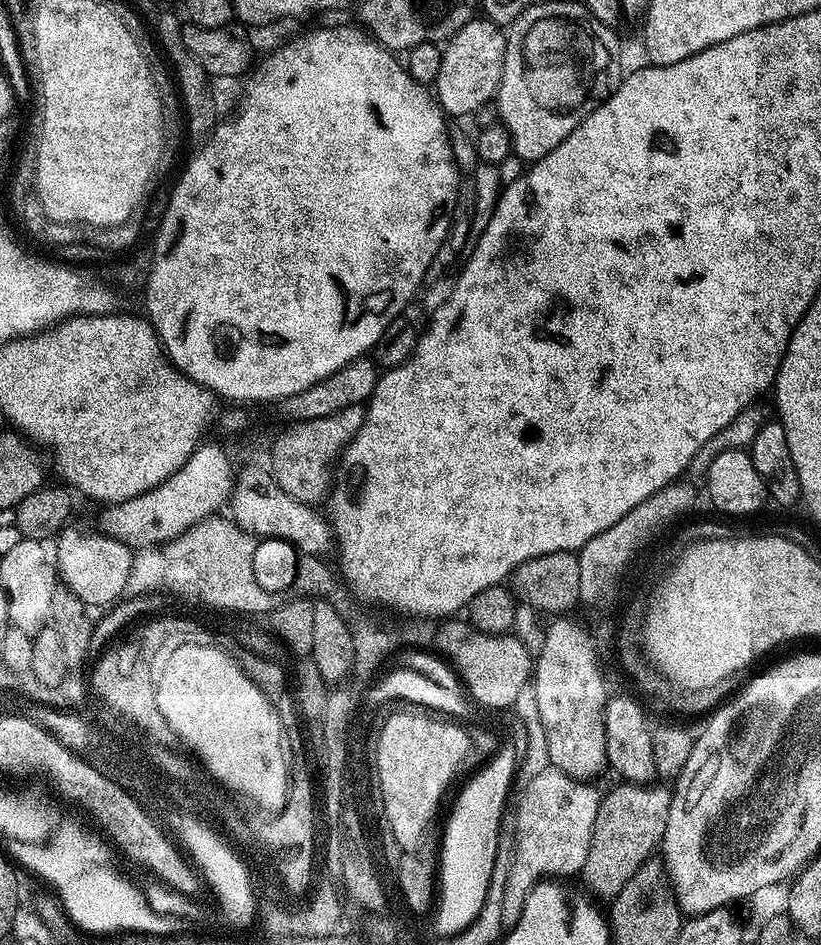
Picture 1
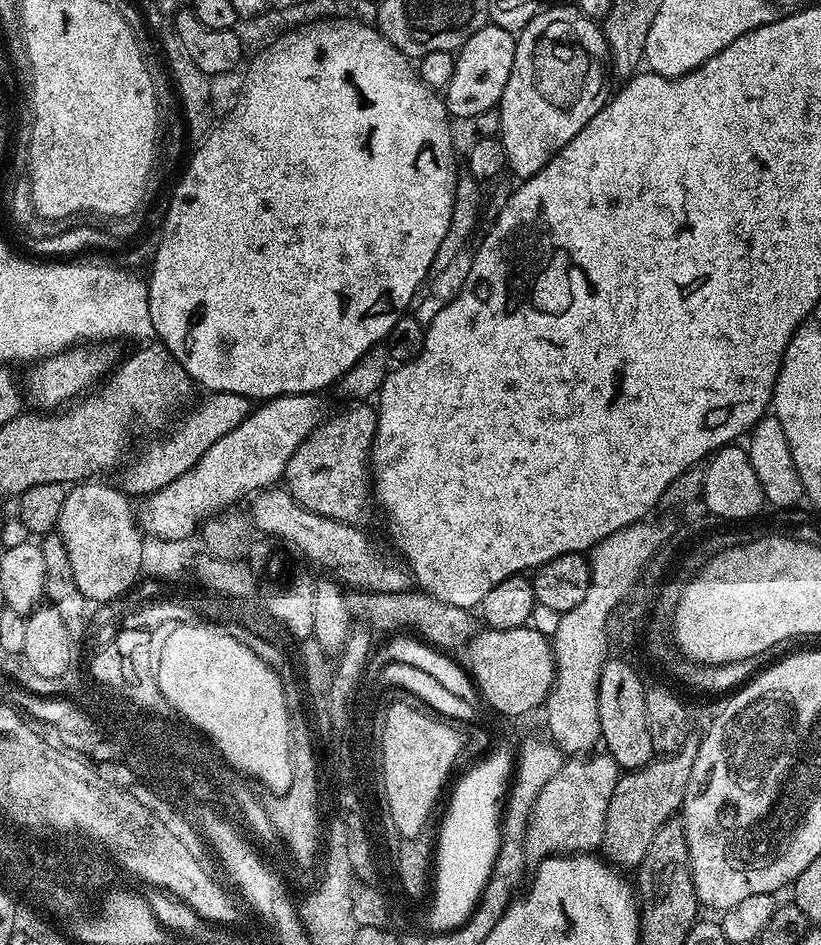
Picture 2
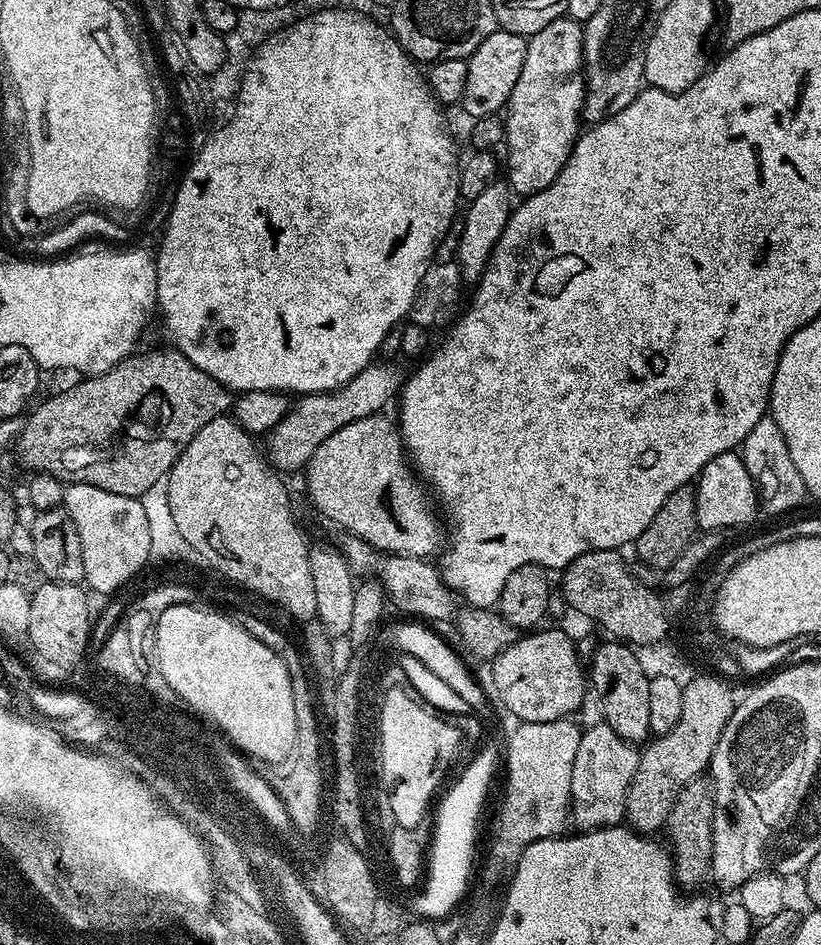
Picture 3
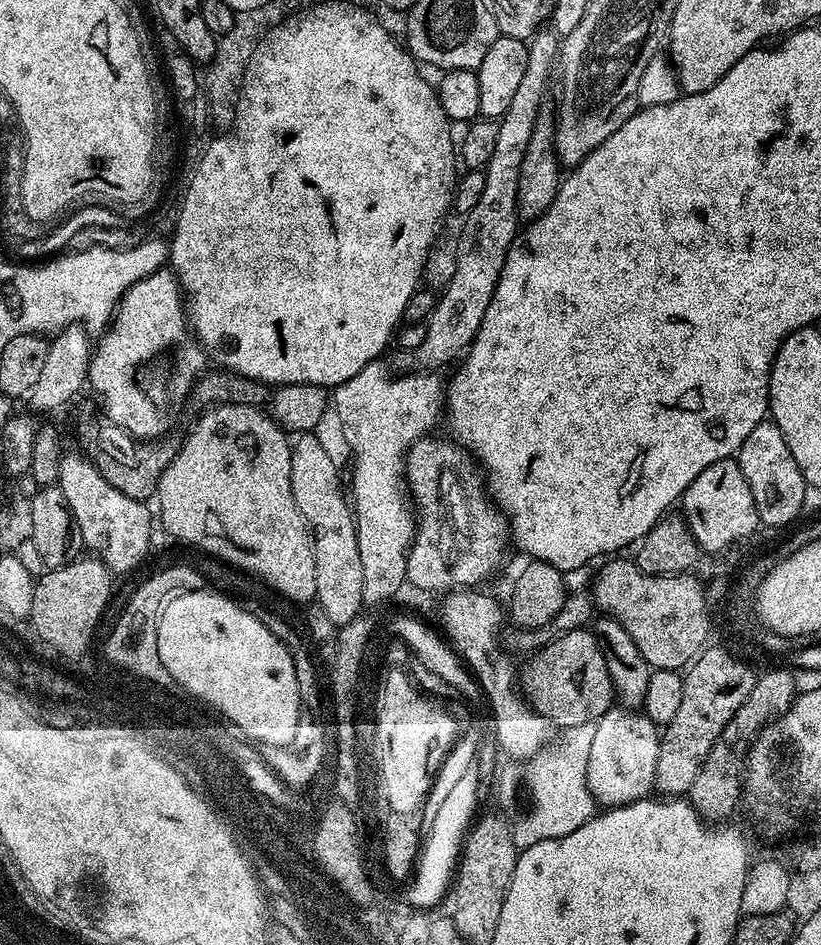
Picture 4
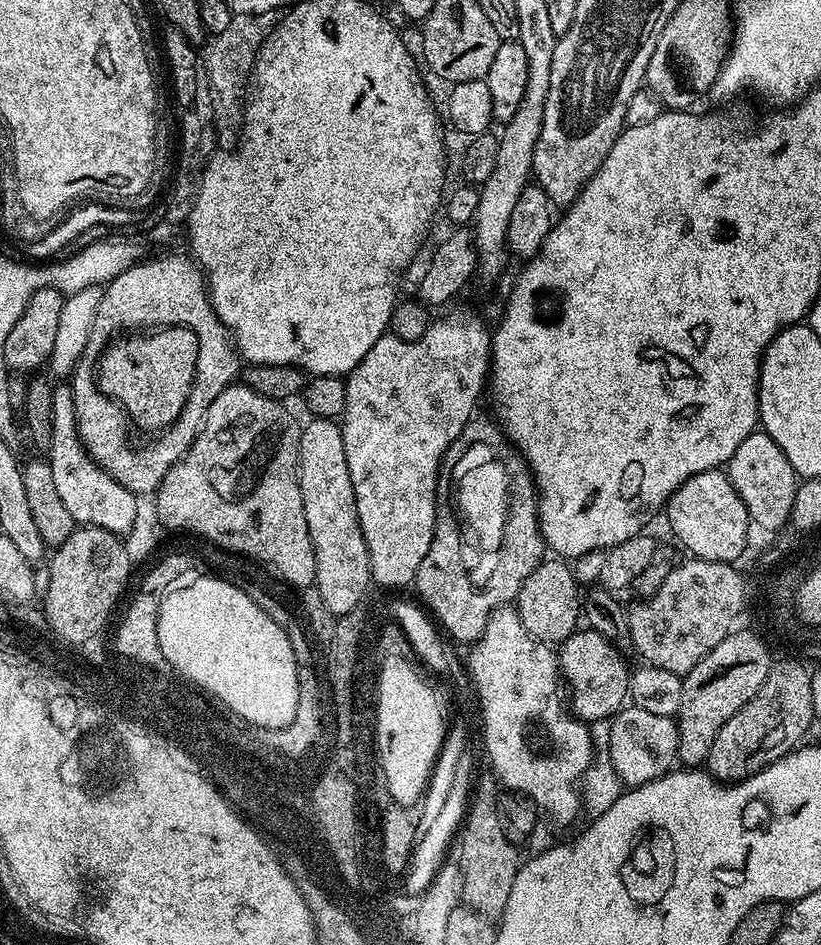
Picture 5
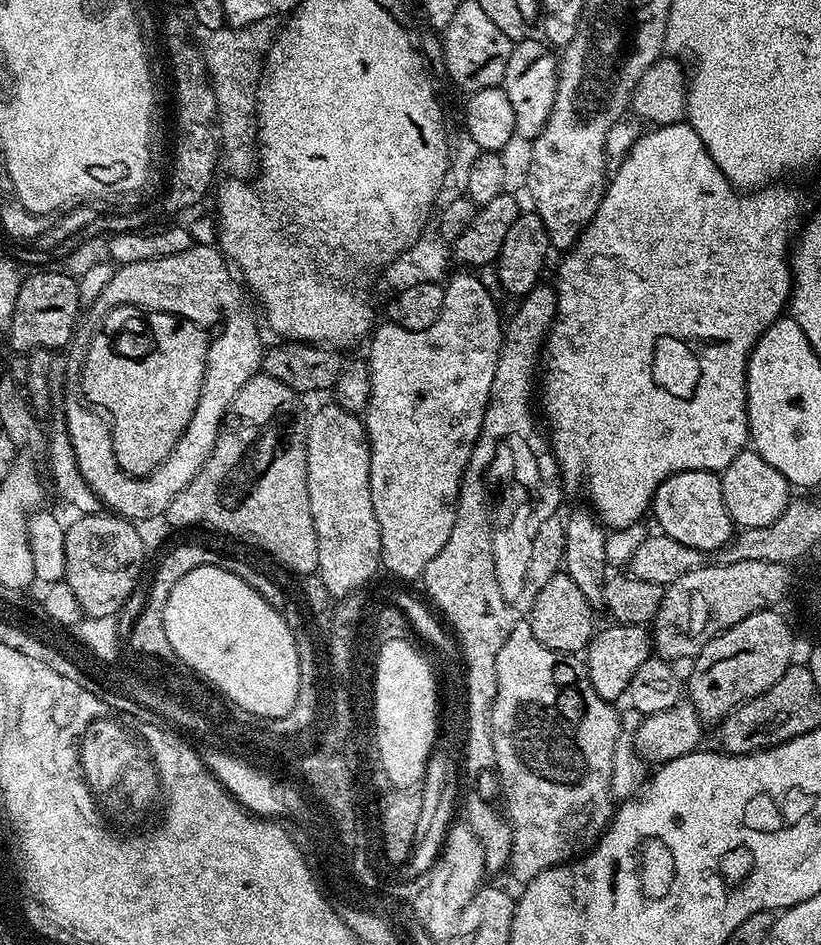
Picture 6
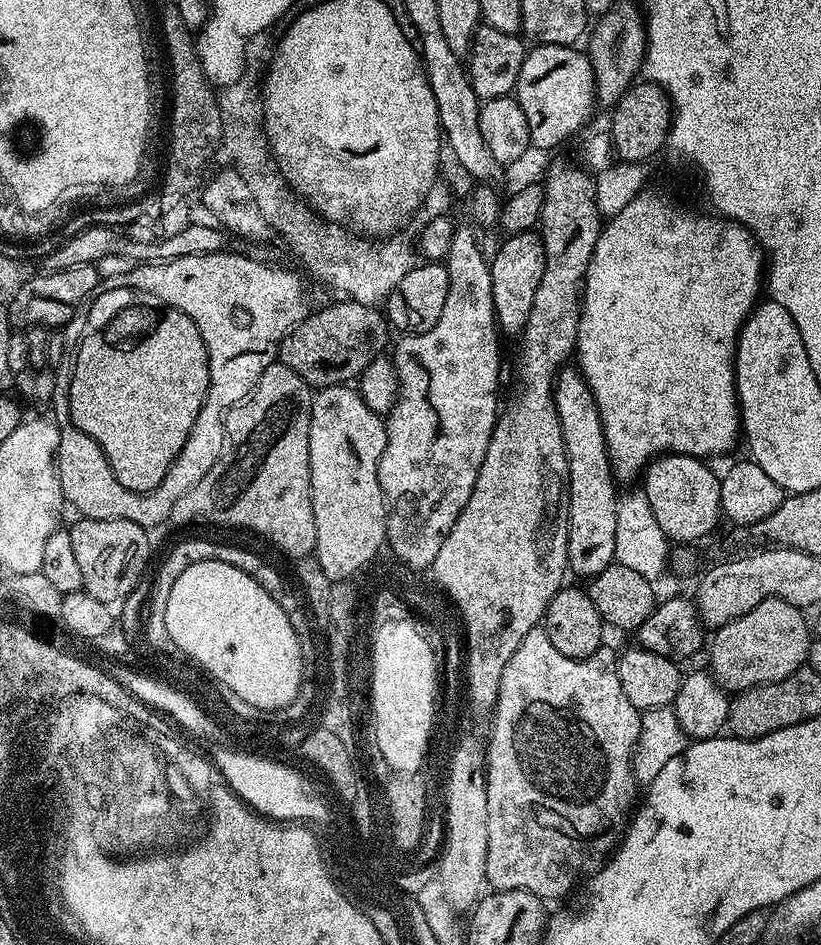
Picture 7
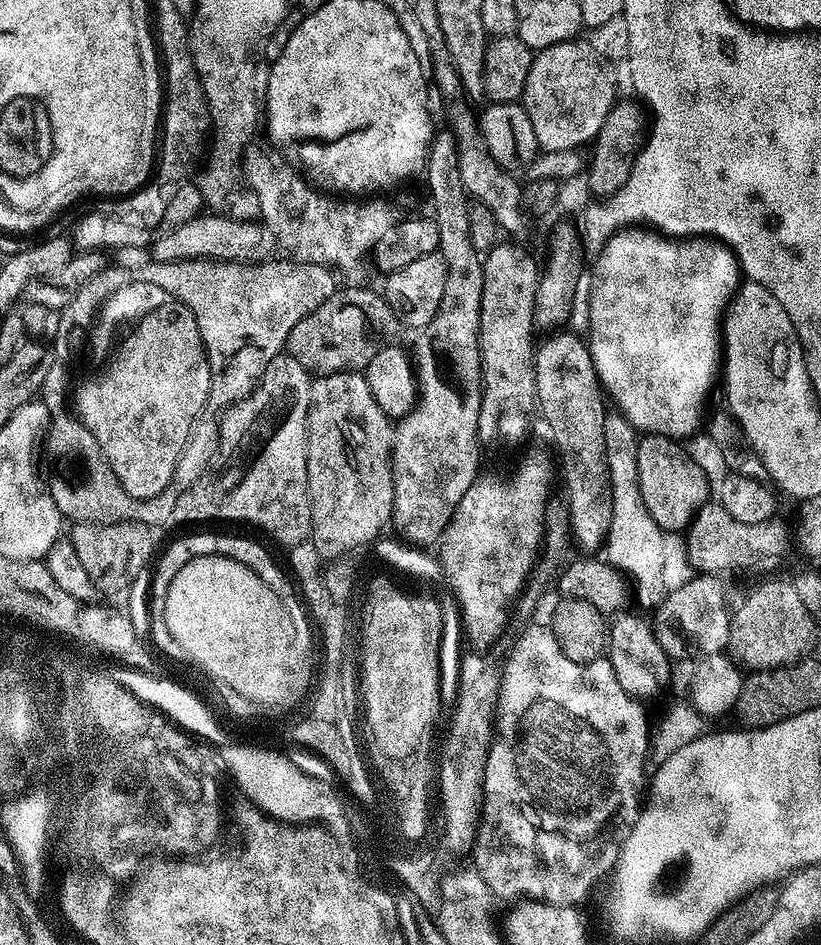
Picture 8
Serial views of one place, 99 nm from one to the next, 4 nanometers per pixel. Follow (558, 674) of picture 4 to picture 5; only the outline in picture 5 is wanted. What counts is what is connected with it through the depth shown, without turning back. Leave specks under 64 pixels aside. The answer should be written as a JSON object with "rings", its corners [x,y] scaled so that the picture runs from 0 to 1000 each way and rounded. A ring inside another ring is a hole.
{"rings":[[[703,667],[680,686],[680,710],[686,723],[697,727],[694,749],[705,761],[744,763],[766,740],[767,706],[759,698],[756,687],[733,671],[720,667]]]}

